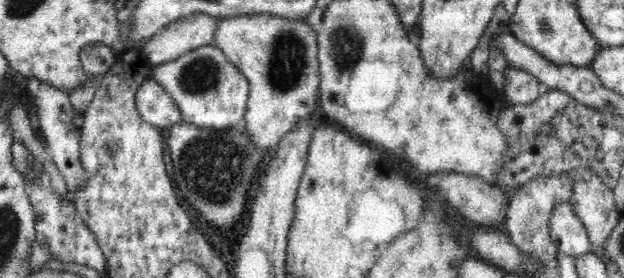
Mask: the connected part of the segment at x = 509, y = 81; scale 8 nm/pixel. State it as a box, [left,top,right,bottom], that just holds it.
[502,65,543,105]

